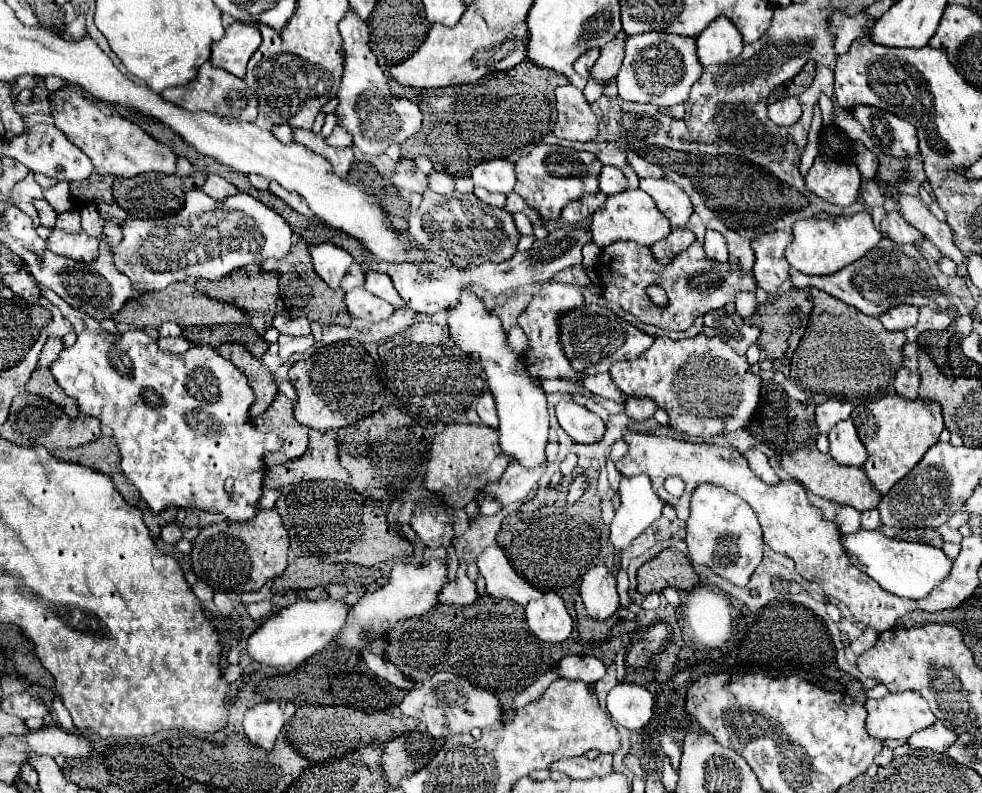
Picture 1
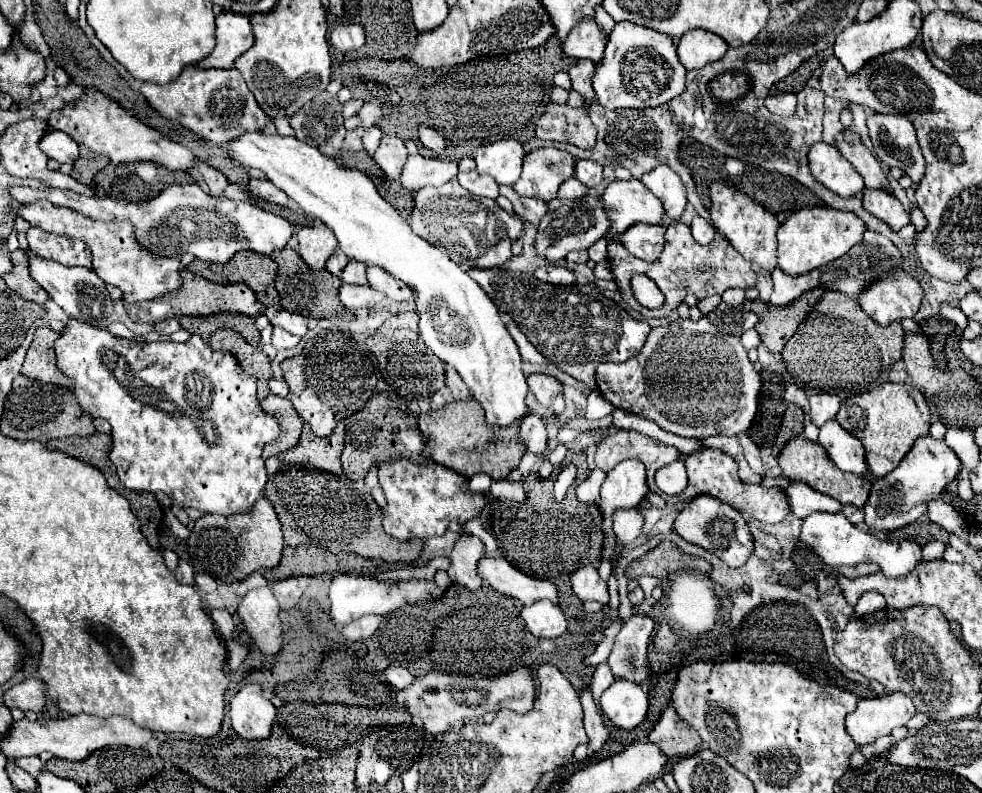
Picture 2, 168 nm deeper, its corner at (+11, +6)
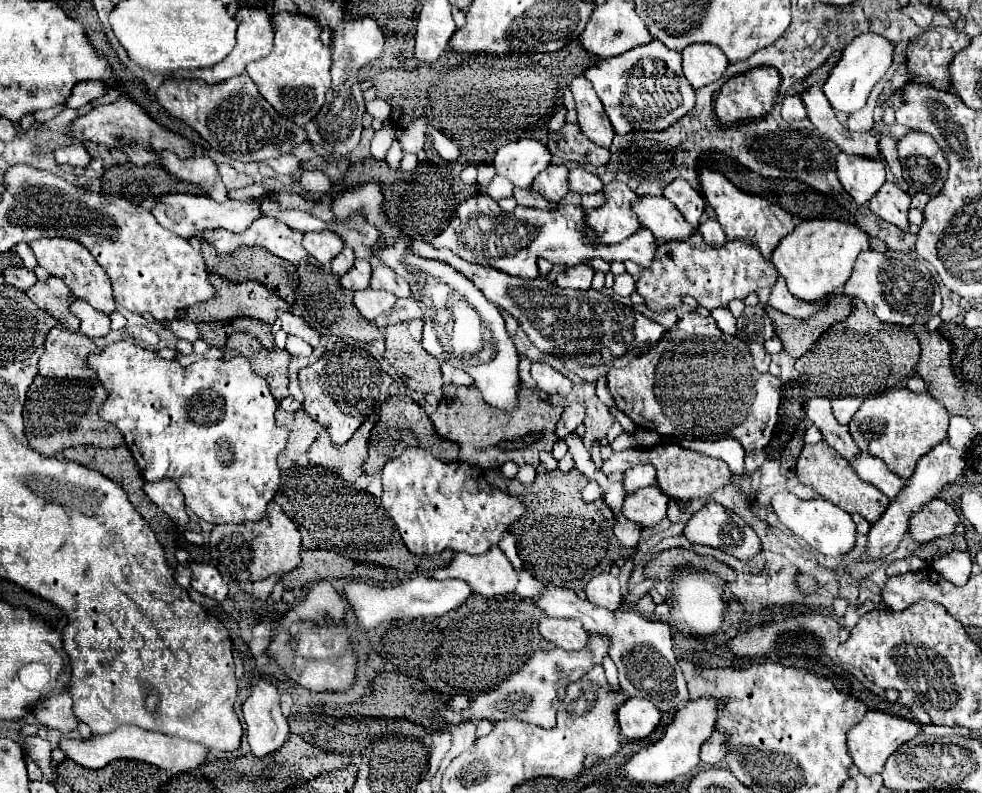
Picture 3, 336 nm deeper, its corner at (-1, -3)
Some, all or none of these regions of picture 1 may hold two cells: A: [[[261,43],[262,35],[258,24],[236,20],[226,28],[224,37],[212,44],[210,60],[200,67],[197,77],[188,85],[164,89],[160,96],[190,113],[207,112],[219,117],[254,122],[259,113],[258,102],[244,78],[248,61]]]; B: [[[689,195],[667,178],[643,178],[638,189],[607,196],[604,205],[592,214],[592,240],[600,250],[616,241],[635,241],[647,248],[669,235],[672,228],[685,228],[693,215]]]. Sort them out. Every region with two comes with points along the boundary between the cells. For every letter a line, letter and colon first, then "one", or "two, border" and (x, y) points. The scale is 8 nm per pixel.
A: two, border (210, 59), (215, 66), (243, 78)
B: two, border (639, 188), (648, 194), (672, 227)

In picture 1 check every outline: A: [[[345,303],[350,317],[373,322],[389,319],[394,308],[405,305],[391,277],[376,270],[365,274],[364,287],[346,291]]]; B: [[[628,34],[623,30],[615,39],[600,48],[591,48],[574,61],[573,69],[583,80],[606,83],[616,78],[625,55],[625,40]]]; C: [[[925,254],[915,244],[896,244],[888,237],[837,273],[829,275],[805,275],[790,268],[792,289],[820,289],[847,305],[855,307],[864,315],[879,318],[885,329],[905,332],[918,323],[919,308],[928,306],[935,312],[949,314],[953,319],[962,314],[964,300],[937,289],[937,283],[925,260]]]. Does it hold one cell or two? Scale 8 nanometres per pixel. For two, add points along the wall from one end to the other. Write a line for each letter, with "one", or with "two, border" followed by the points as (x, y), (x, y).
A: two, border (363, 287), (383, 298), (394, 307)
B: two, border (600, 48), (597, 58), (589, 69), (590, 80)
C: two, border (918, 308), (910, 303), (896, 304), (888, 308), (879, 317)

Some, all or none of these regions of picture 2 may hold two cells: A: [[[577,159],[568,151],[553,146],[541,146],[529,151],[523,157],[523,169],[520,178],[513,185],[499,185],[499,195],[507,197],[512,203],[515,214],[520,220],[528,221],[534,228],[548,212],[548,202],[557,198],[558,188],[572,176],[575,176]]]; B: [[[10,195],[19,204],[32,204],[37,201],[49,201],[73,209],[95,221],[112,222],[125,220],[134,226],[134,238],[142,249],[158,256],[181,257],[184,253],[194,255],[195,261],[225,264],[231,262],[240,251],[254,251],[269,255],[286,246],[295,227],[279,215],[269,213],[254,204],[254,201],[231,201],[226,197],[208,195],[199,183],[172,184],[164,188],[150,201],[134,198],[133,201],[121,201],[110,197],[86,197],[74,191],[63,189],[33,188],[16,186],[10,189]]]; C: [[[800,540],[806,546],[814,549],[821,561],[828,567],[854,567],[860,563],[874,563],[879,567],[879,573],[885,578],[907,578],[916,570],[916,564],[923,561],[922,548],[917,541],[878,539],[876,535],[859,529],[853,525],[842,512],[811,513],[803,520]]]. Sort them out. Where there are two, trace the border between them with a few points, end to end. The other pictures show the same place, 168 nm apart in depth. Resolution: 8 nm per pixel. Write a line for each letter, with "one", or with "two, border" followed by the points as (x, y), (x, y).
A: two, border (510, 186), (524, 196), (534, 196), (547, 203)
B: one
C: one

